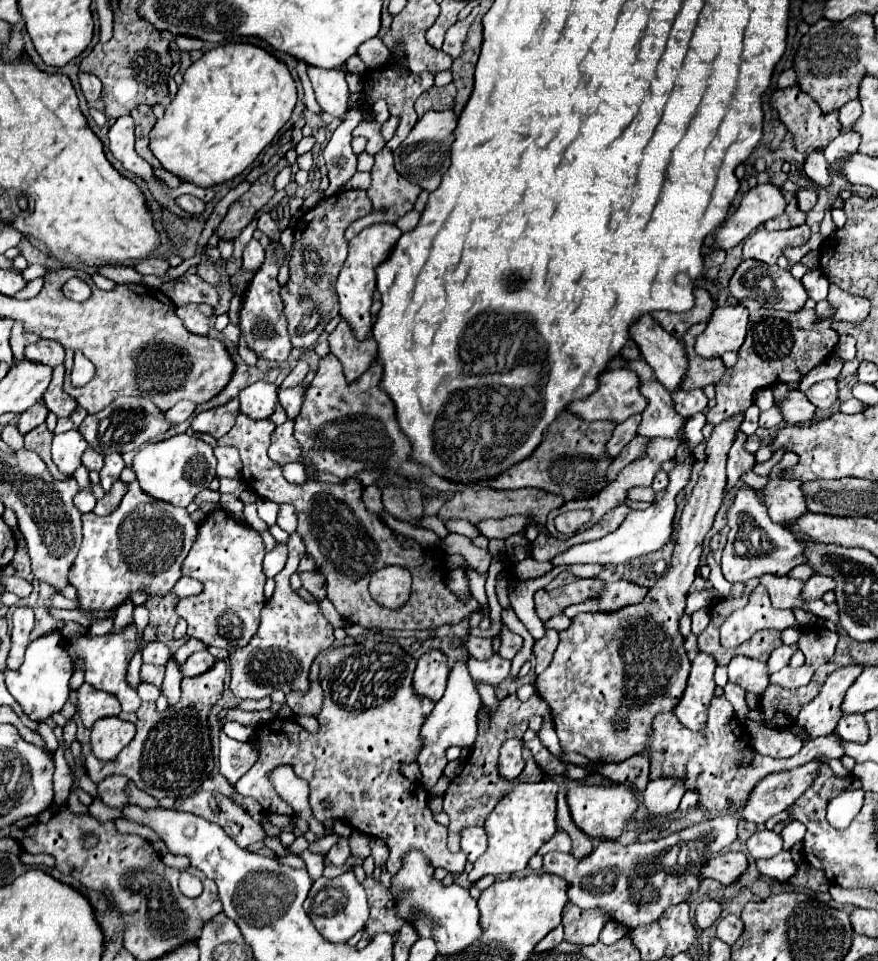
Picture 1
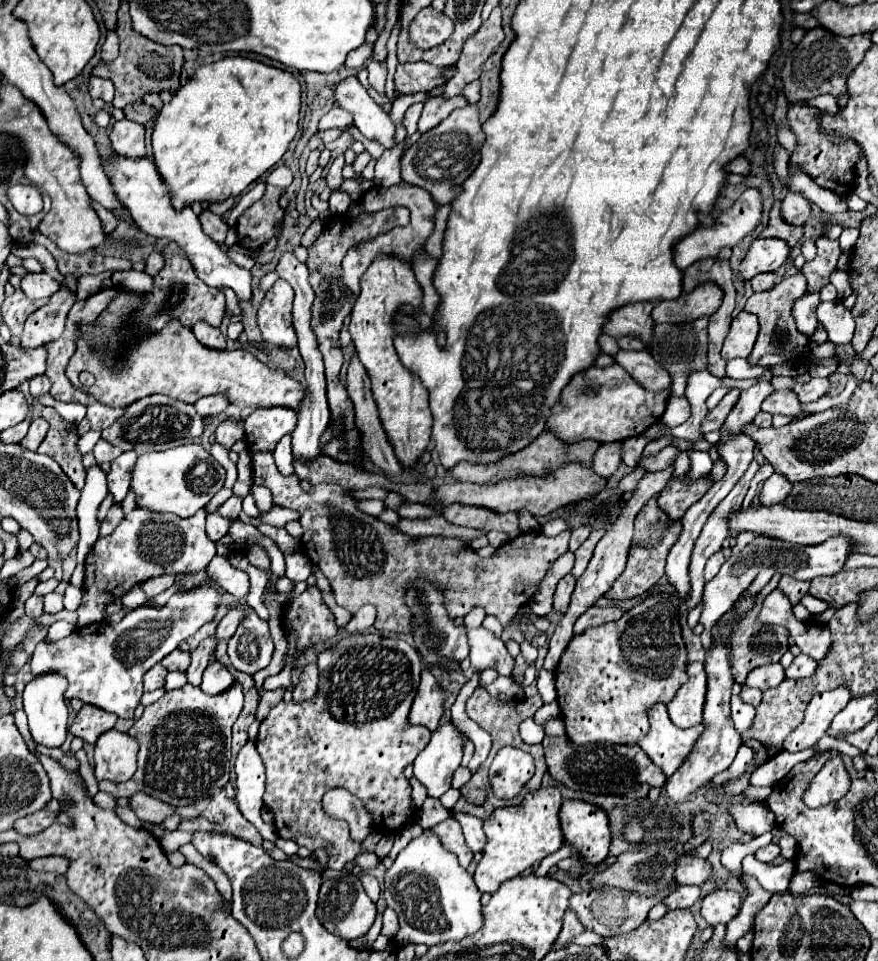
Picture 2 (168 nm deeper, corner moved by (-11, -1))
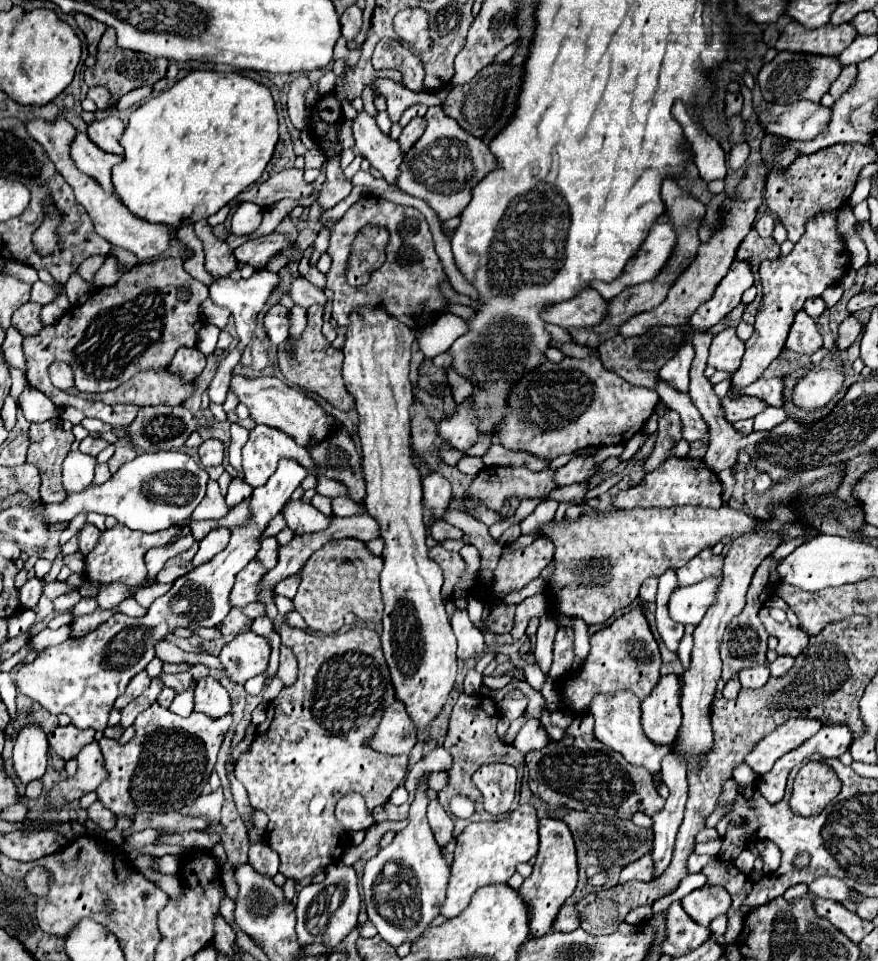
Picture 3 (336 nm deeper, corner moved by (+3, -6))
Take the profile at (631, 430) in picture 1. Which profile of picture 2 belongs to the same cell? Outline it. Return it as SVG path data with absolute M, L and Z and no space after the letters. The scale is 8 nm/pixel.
M613 441L613 443L603 443L599 447L599 451L595 453L593 459L593 469L597 475L609 479L621 465L621 455L623 455L623 443L621 441Z

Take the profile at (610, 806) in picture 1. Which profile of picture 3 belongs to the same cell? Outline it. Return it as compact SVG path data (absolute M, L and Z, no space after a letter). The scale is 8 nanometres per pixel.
M543 818L539 820L539 838L541 844L533 864L533 874L525 878L519 888L521 898L529 904L529 938L539 938L551 932L559 908L577 886L577 856L573 836L569 836L569 828L565 828L561 820Z

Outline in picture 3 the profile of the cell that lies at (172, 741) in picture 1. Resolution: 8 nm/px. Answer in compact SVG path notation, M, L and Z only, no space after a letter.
M155 702L137 716L135 736L125 746L119 746L119 742L111 738L99 740L107 770L105 782L95 790L99 802L115 816L181 810L203 792L229 726L231 716L209 720L201 716L201 712L193 712L181 718Z

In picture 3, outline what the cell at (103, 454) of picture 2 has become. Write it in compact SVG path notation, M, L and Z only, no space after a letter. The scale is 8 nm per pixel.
M87 436L87 438L79 444L79 450L81 450L81 452L85 452L85 454L91 454L91 456L97 456L97 454L99 454L103 448L107 448L107 446L109 446L109 442L107 442L107 440Z

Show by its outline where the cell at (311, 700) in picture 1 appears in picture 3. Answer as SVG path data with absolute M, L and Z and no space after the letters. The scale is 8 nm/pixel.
M281 646L281 664L279 664L279 672L277 676L287 684L291 684L297 678L297 660L293 656L293 652L287 646Z

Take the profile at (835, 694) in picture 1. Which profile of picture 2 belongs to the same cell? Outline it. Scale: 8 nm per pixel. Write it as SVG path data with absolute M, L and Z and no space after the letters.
M837 687L825 693L817 693L807 705L803 723L785 739L787 751L803 751L817 745L817 741L827 733L835 713L839 713L851 699L847 687Z

